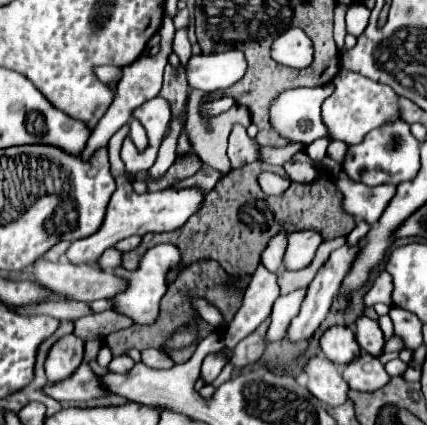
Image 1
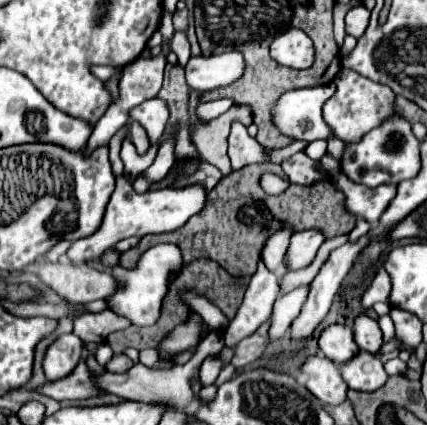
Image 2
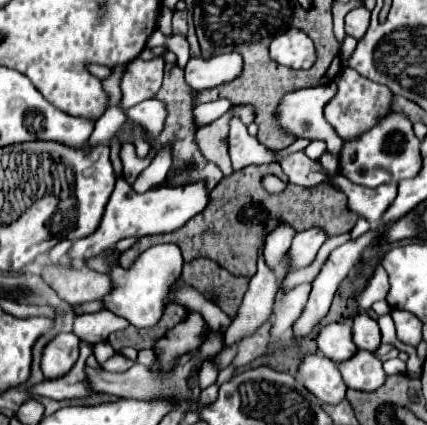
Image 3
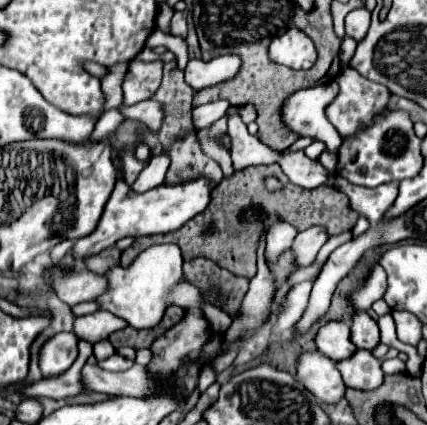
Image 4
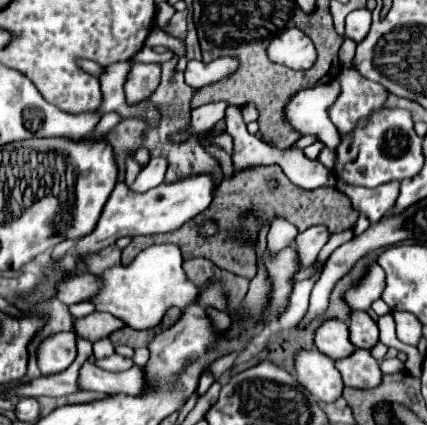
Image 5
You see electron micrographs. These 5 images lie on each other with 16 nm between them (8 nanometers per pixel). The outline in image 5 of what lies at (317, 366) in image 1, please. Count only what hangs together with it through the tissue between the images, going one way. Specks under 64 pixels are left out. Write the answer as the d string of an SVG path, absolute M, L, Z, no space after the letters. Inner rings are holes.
M316 348L300 350L294 358L294 370L298 382L322 402L332 402L342 394L344 384L340 372L336 372L334 360Z

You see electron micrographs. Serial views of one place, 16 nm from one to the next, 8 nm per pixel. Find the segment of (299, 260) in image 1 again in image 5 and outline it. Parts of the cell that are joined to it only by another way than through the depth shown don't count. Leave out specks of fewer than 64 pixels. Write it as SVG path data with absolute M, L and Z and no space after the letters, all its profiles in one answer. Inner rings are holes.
M312 226L312 228L304 230L304 232L300 232L296 236L296 240L294 240L294 248L296 248L298 256L300 256L300 264L310 268L316 262L320 250L328 242L328 238L330 238L330 232L324 226Z

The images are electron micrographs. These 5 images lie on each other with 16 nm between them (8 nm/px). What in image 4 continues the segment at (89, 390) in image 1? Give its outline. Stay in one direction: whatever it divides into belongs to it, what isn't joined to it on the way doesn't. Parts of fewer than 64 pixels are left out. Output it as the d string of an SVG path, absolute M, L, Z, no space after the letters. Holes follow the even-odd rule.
M80 340L80 344L78 344L78 358L74 360L72 368L68 368L68 372L62 372L60 376L40 378L40 380L32 382L30 386L18 388L18 392L22 396L32 396L32 398L40 398L40 396L64 398L64 396L72 396L72 394L84 392L84 388L80 384L80 370L84 366L84 360L90 358L90 348L92 348L90 342Z

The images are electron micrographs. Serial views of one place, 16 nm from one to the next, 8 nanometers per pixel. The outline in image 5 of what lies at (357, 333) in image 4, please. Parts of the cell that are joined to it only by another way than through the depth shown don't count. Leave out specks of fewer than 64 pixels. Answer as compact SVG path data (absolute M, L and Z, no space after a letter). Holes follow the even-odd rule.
M352 310L350 314L350 340L354 346L366 350L370 350L378 342L378 326L362 310Z

